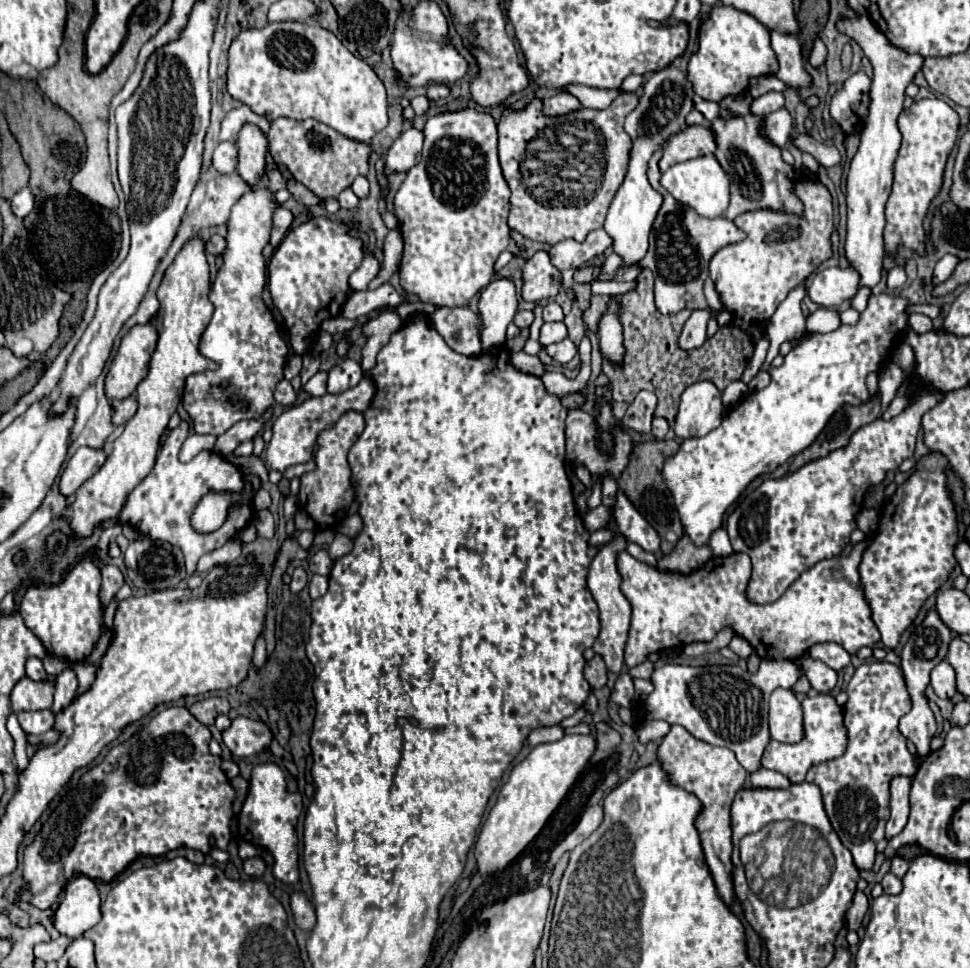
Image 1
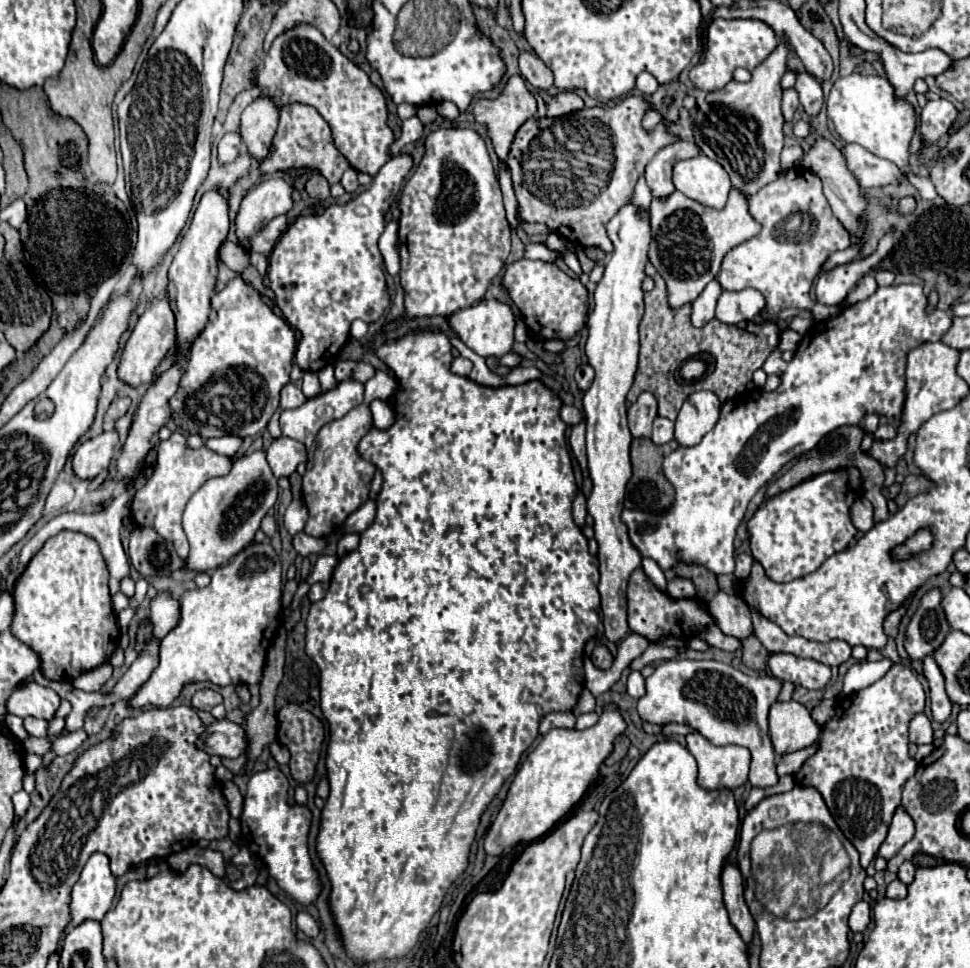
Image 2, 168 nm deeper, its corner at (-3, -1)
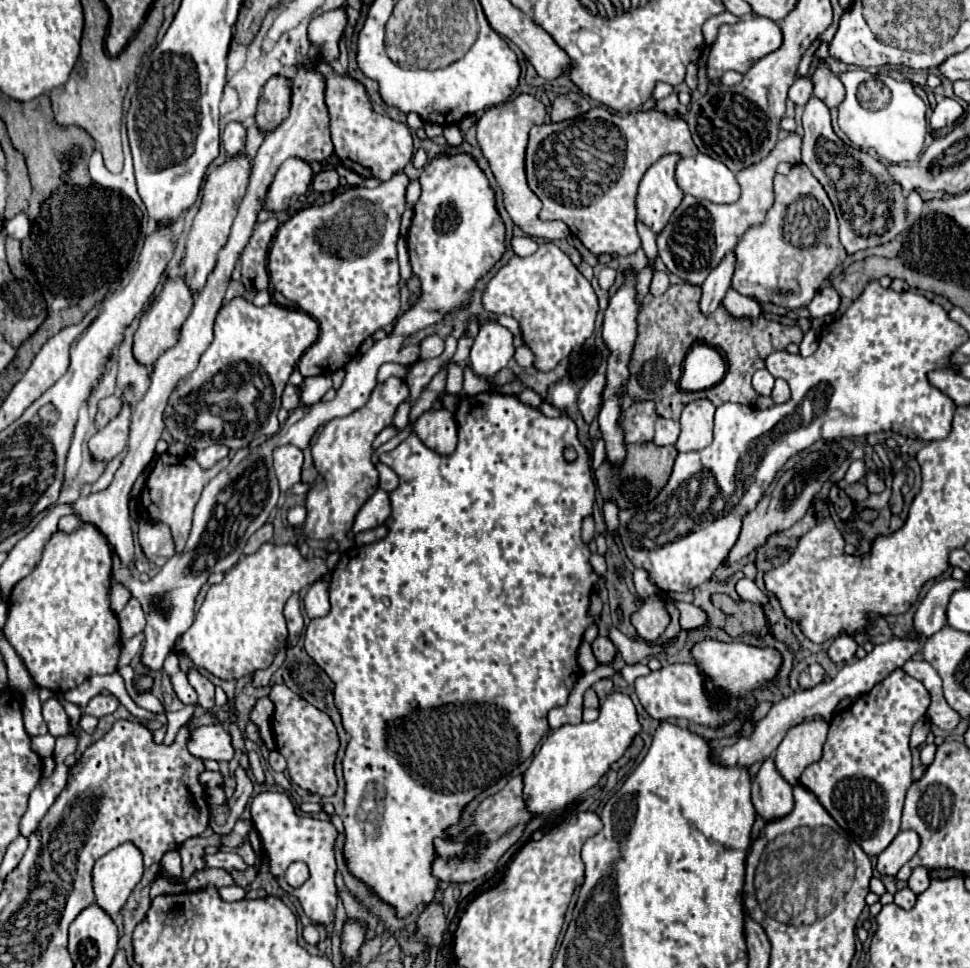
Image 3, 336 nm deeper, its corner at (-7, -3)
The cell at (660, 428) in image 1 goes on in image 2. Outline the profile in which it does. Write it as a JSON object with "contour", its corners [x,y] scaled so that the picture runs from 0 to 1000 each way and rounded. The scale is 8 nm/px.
{"contour":[[[676,432],[674,434],[674,446],[672,446],[672,457],[674,459],[687,459],[695,452],[695,436],[689,432]]]}

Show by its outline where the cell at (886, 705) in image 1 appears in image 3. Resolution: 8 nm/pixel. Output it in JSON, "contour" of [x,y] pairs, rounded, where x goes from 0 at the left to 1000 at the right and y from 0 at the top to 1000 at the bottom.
{"contour":[[[930,690],[922,692],[909,705],[905,705],[895,717],[887,719],[876,731],[866,733],[856,744],[856,756],[849,769],[849,779],[843,787],[835,789],[825,808],[829,814],[841,820],[845,831],[856,839],[856,843],[872,857],[887,876],[897,884],[905,884],[926,862],[932,820],[940,810],[940,779],[938,779],[938,754],[940,750],[955,740],[959,729],[959,717],[951,705],[936,698]]]}

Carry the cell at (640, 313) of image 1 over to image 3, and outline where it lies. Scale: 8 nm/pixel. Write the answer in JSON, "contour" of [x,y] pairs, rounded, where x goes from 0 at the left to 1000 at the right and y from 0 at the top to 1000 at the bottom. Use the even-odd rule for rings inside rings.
{"contour":[[[691,293],[691,298],[678,308],[672,304],[666,304],[660,318],[660,343],[656,351],[656,364],[652,366],[649,393],[645,403],[654,415],[672,413],[676,417],[678,430],[682,432],[699,434],[705,419],[718,411],[730,411],[738,419],[746,415],[777,417],[781,407],[775,401],[775,386],[781,380],[788,380],[788,372],[792,366],[800,362],[810,362],[814,353],[825,355],[829,347],[829,343],[823,337],[808,337],[804,333],[790,331],[788,326],[777,331],[753,329],[744,316],[734,326],[724,326],[720,320],[720,310],[722,310],[720,295]],[[715,355],[732,355],[748,364],[753,384],[748,384],[744,395],[738,397],[736,401],[722,403],[722,405],[705,405],[699,399],[701,382],[703,382],[707,364]]]}

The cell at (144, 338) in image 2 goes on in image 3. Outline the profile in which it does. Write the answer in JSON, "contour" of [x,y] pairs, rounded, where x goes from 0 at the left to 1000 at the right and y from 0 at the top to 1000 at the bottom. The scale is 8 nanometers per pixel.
{"contour":[[[173,289],[165,302],[165,306],[161,306],[157,310],[157,314],[153,316],[153,320],[146,324],[144,329],[144,337],[138,345],[138,370],[144,378],[151,378],[151,380],[157,380],[157,376],[173,362],[181,355],[184,347],[186,347],[186,339],[190,335],[190,331],[194,329],[196,320],[198,320],[198,314],[200,314],[200,308],[198,308],[198,302],[196,298],[190,293],[190,289]]]}

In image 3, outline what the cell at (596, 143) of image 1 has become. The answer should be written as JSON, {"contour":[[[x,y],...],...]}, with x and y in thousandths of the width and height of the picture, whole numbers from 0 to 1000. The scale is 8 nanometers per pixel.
{"contour":[[[610,112],[608,116],[575,128],[559,128],[546,134],[542,153],[542,184],[546,196],[559,207],[557,227],[579,227],[588,240],[610,260],[647,264],[660,256],[656,242],[656,200],[664,178],[685,159],[699,157],[701,161],[718,161],[709,128],[703,122],[691,122],[680,114],[631,118],[625,112]]]}

